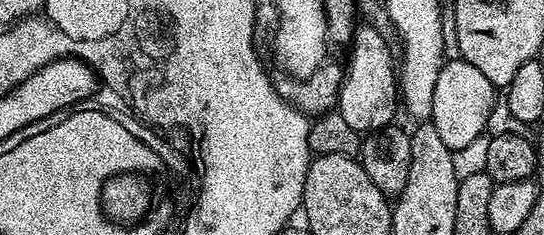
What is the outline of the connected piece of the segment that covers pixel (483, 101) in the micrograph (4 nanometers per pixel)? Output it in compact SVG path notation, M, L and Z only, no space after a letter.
M461 57L445 60L434 85L434 103L430 121L441 136L442 143L445 143L449 150L452 152L464 150L474 139L483 136L484 127L496 103L495 93L496 87L472 63L466 63Z

